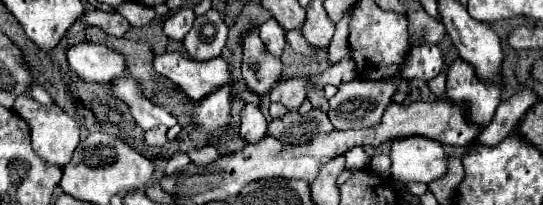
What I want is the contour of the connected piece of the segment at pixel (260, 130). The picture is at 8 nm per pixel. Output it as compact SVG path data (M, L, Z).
M246 104L242 108L242 124L240 124L240 136L250 142L250 144L256 144L260 142L264 136L266 136L266 118L262 114L262 110L256 106L256 104Z

